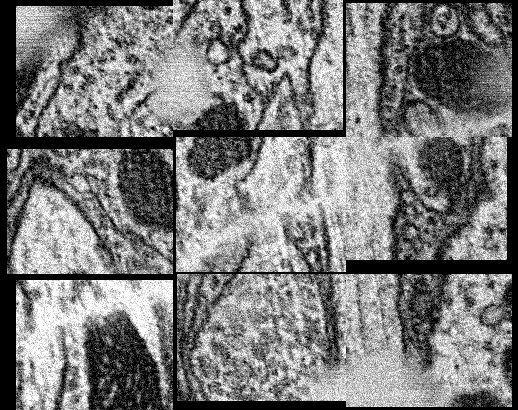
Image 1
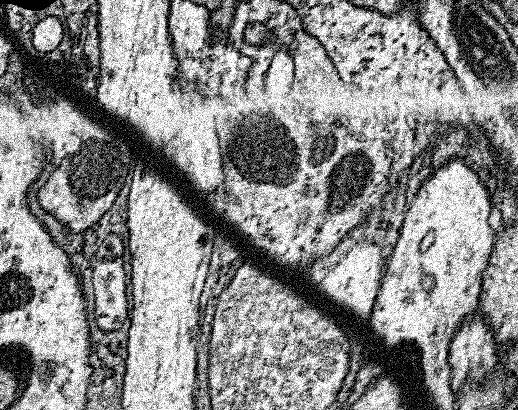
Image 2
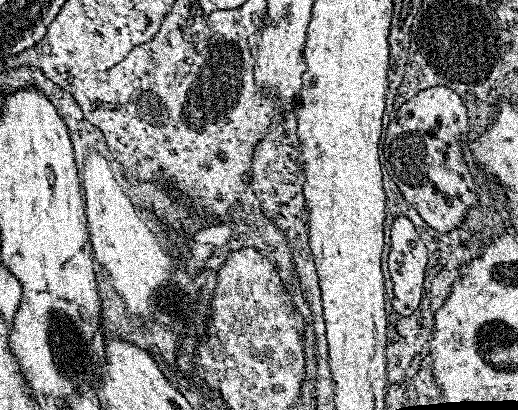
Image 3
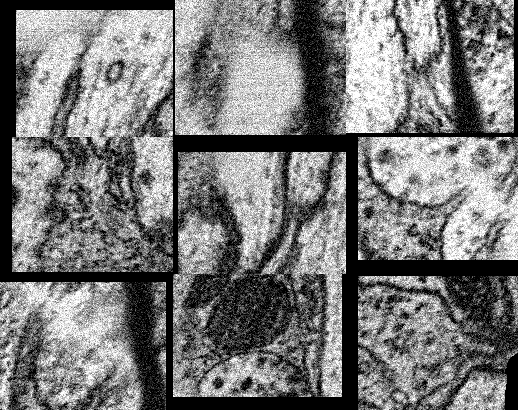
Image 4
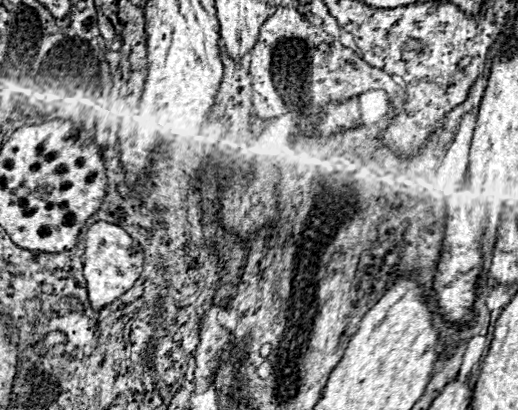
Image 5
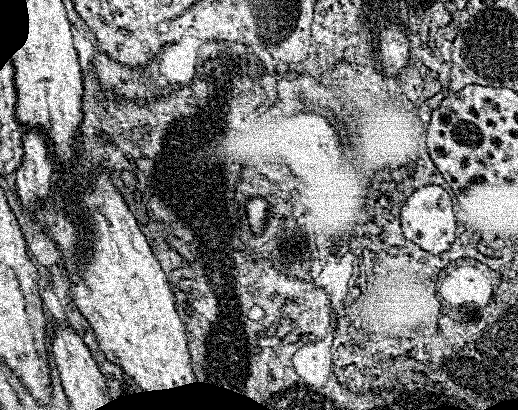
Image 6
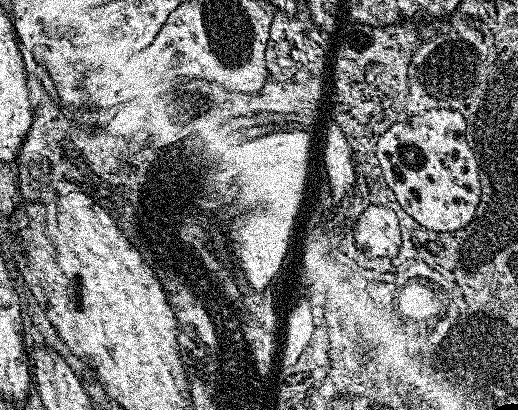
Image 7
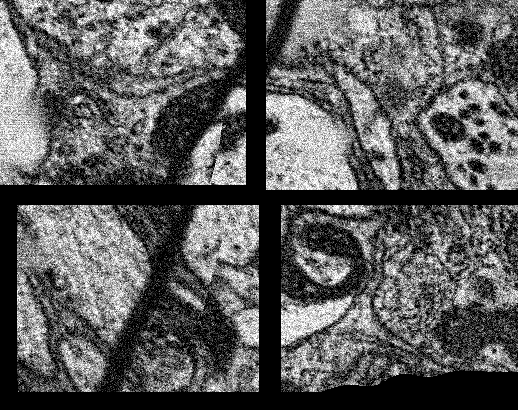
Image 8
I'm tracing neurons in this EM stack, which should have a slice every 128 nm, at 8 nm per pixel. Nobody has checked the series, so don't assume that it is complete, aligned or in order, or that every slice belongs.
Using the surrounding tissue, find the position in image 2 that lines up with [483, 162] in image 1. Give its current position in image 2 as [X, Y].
[44, 168]

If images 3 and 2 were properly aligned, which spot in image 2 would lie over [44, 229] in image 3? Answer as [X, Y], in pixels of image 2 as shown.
[443, 256]

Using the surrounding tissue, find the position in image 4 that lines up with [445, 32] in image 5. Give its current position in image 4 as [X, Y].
[435, 316]

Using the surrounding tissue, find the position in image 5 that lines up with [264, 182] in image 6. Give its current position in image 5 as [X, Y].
[279, 219]

